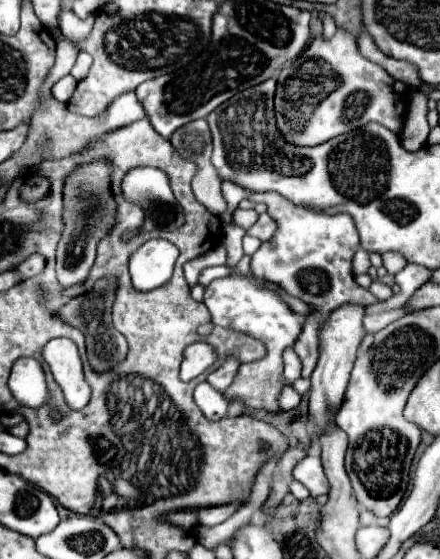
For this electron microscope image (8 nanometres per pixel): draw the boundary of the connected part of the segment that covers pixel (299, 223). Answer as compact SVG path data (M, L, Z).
M258 192L250 196L252 202L268 204L268 214L276 220L278 230L252 254L252 274L256 278L280 284L288 294L298 296L310 306L310 314L304 320L302 334L294 342L294 350L302 360L302 376L310 378L318 362L318 330L326 322L330 312L342 304L370 306L380 302L370 290L360 288L352 276L352 256L360 248L360 238L350 214L324 214L314 208L296 206L278 192Z

